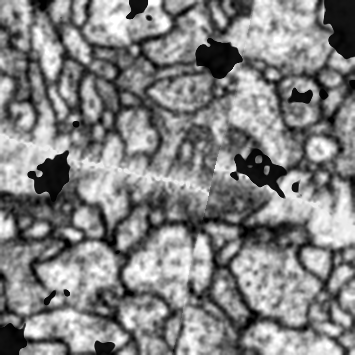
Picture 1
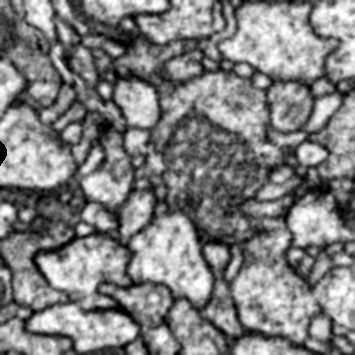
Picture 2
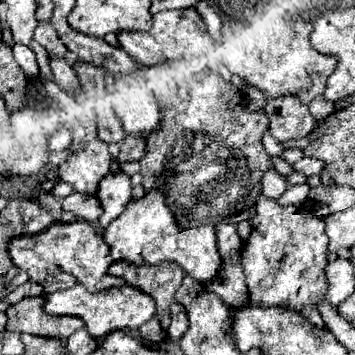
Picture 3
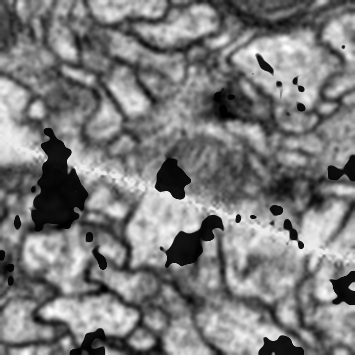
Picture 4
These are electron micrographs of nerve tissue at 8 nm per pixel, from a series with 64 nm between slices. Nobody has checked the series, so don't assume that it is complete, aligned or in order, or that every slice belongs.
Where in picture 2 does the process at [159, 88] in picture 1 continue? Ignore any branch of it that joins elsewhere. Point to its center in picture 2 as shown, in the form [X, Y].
[179, 70]

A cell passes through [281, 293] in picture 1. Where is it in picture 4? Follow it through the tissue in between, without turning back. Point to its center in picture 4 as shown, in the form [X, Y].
[267, 263]

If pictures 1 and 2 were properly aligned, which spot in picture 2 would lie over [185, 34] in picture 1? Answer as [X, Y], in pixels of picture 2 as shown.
[185, 11]

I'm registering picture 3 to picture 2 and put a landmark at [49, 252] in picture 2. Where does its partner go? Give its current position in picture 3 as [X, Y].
[27, 241]

